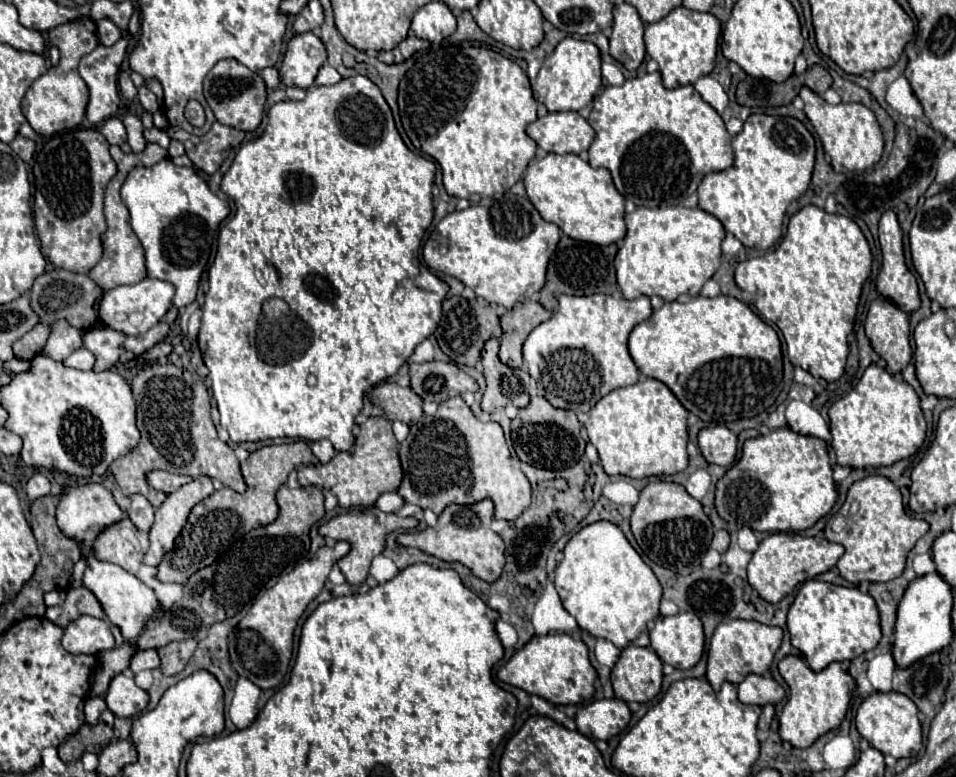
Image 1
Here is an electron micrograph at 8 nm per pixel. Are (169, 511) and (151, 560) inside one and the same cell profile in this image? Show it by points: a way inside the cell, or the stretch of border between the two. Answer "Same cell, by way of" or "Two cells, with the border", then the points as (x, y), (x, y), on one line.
Same cell, by way of (155, 541)

